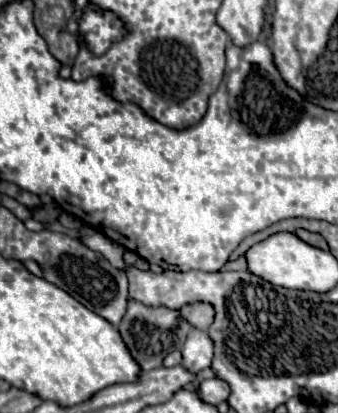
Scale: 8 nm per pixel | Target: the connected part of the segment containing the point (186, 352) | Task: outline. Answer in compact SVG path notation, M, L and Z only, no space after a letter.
M191 329L191 335L187 335L187 341L183 345L183 365L189 371L203 371L211 365L213 359L213 343L207 331Z

